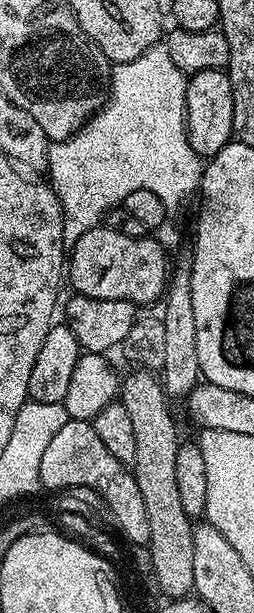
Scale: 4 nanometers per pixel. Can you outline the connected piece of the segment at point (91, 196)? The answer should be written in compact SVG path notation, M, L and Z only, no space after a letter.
M167 43L155 44L153 48L146 50L146 54L134 58L134 62L115 65L112 70L108 100L104 107L99 112L94 113L70 138L49 143L46 176L49 176L47 179L50 181L50 186L56 192L58 202L62 206L62 214L65 218L63 222L63 244L66 248L76 245L82 235L86 234L86 230L97 227L111 210L119 209L123 205L126 194L134 194L134 190L150 190L153 194L158 194L158 198L162 198L162 202L170 210L182 207L191 196L193 199L197 195L200 187L200 177L204 175L204 164L202 163L202 157L190 146L190 138L188 137L188 123L186 123L186 114L184 113L186 110L187 85L188 76L182 70L178 70L178 66L174 66L174 62L170 59L170 50Z

